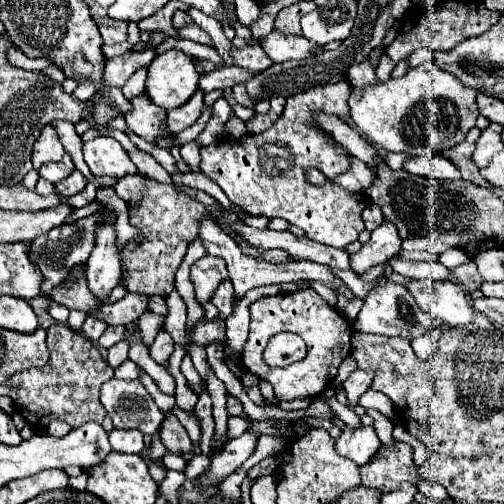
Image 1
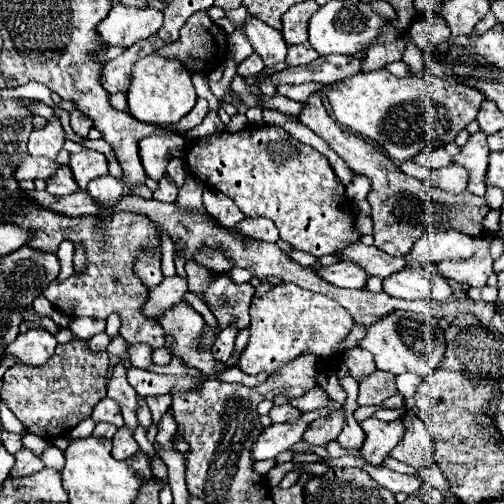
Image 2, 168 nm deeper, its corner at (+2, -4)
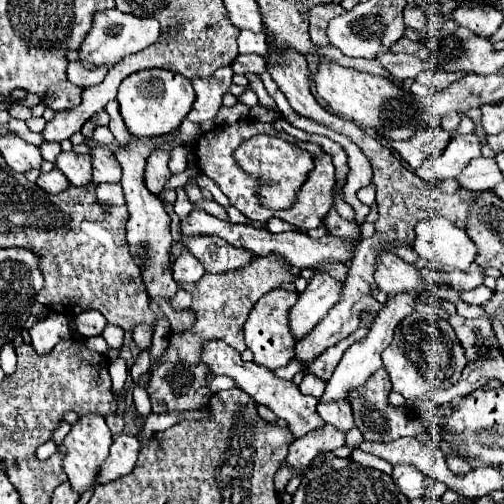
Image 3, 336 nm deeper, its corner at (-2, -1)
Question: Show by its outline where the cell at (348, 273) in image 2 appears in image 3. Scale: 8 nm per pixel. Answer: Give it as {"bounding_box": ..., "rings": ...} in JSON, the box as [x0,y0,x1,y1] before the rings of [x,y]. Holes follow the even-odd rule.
{"bounding_box":[291,271,343,341],"rings":[[[317,271],[313,275],[307,289],[299,295],[297,305],[291,309],[291,329],[297,341],[327,315],[327,311],[341,299],[341,293],[343,281],[331,277],[327,271]]]}

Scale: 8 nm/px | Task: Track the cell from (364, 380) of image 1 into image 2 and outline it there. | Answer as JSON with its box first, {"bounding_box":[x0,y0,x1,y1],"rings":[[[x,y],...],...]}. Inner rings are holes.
{"bounding_box":[303,410,343,446],"rings":[[[343,410],[335,412],[335,416],[329,416],[327,420],[315,420],[311,428],[303,434],[303,442],[309,446],[327,446],[329,442],[337,440],[343,426]]]}

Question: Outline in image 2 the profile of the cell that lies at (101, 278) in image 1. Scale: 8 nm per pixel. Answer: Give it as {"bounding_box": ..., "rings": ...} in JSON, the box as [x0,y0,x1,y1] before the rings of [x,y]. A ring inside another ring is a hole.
{"bounding_box":[87,172,123,218],"rings":[[[109,172],[91,180],[91,184],[87,186],[87,192],[105,208],[105,212],[101,214],[103,218],[107,218],[111,212],[109,208],[115,204],[115,200],[119,200],[119,196],[123,194],[123,184],[119,180],[115,180]]]}

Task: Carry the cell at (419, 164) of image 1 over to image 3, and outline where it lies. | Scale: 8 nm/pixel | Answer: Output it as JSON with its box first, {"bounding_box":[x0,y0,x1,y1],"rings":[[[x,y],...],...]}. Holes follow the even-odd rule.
{"bounding_box":[457,157,503,191],"rings":[[[485,157],[469,161],[469,165],[457,177],[459,185],[469,191],[491,191],[501,179],[503,175],[495,159],[485,159]]]}

